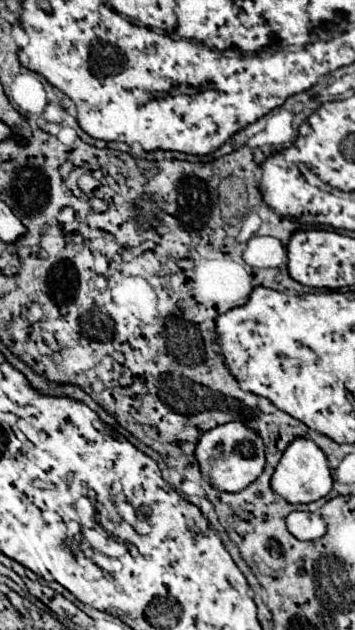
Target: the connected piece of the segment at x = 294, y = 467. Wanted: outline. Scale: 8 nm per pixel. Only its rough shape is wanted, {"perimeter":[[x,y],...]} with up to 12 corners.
{"perimeter":[[300,437],[284,451],[270,487],[288,503],[332,489],[326,455]]}

